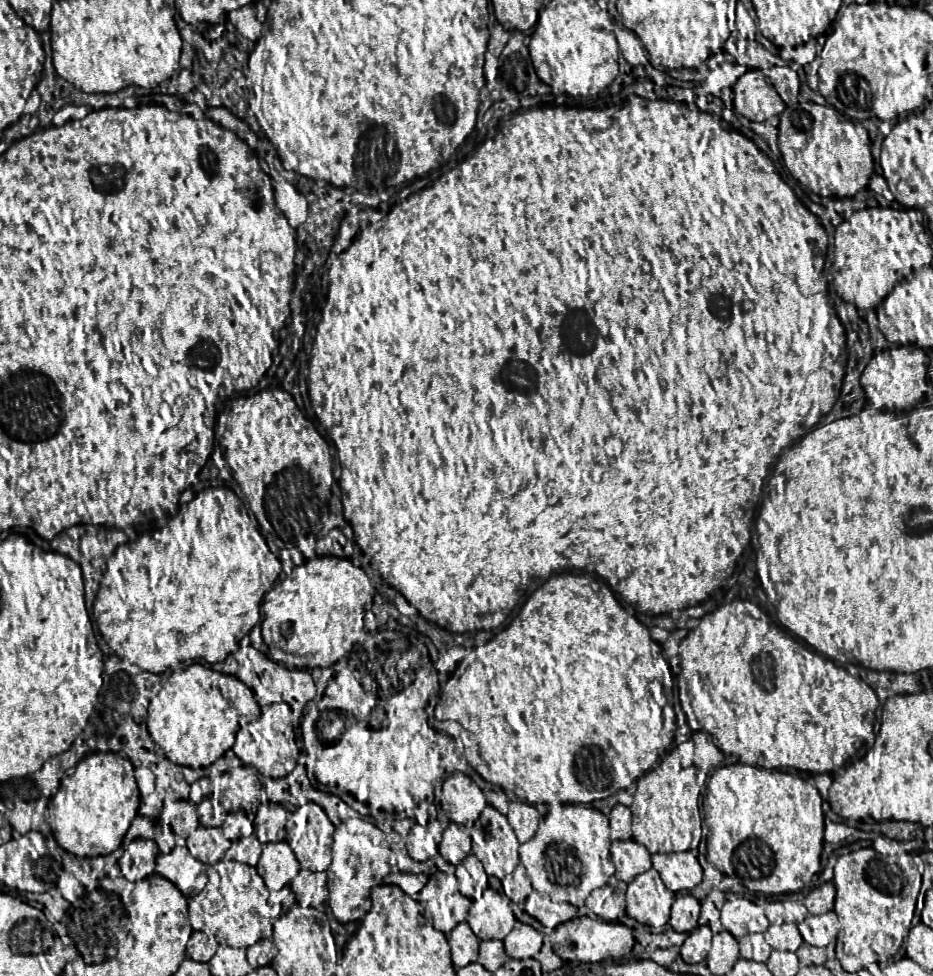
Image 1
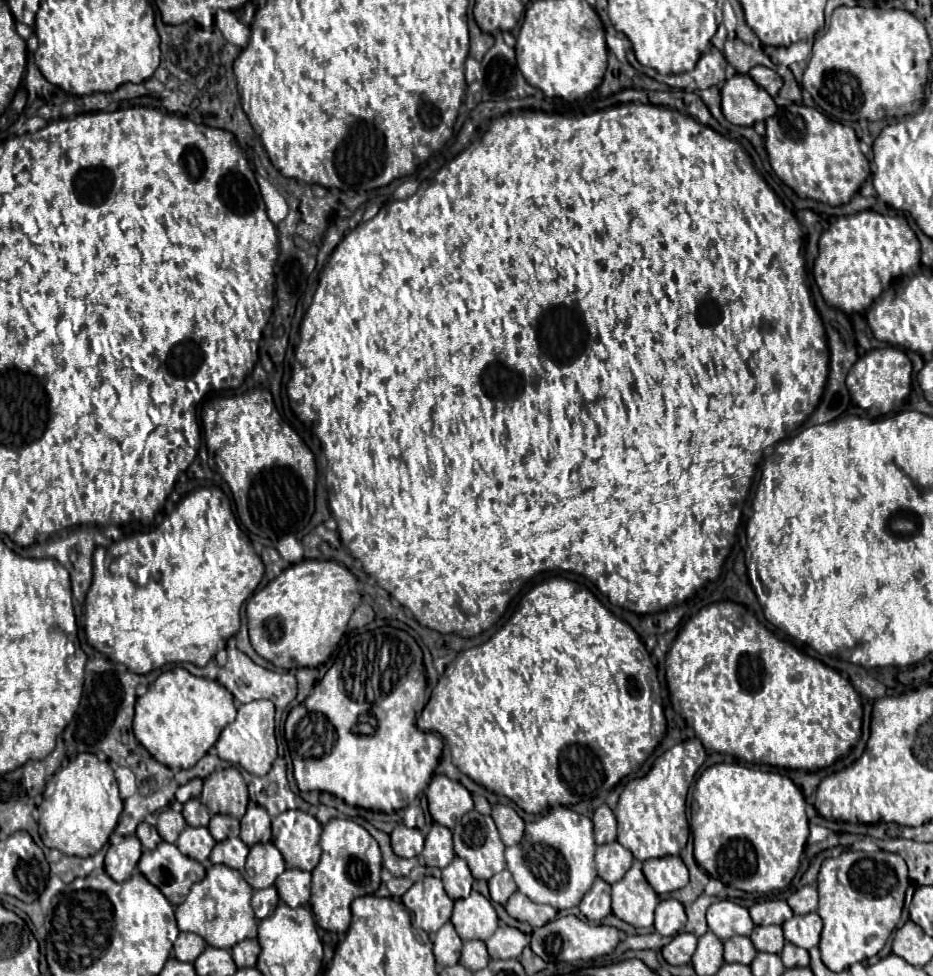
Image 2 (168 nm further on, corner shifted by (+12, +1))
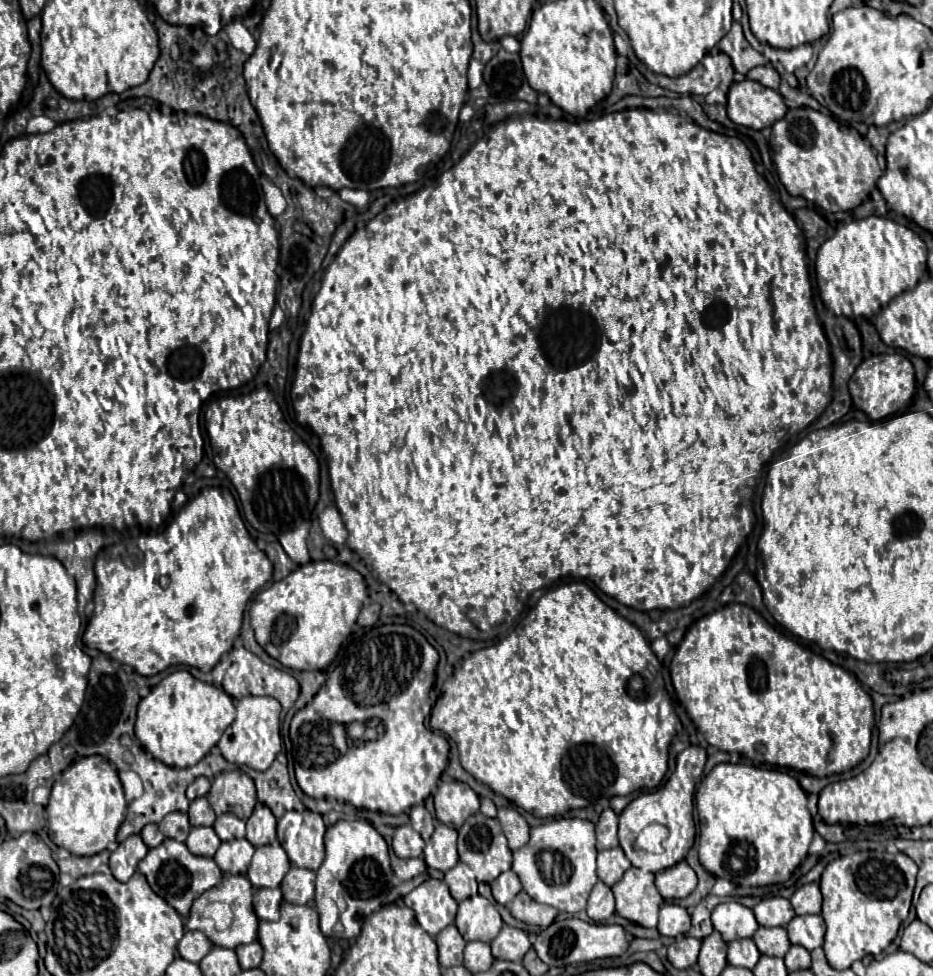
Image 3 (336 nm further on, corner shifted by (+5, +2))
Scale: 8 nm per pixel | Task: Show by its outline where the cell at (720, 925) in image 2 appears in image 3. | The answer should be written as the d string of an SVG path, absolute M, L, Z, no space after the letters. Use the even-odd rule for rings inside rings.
M721 903L711 913L713 927L721 933L723 941L735 941L743 937L753 937L757 931L757 921L751 909L739 905L739 903Z

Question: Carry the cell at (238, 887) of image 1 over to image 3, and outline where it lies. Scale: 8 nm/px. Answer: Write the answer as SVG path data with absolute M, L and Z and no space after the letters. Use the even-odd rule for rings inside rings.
M225 875L219 887L205 891L199 899L195 899L191 907L191 915L187 919L189 929L203 931L215 945L235 949L243 943L253 943L257 939L257 925L259 919L251 905L253 887L247 877L243 875Z

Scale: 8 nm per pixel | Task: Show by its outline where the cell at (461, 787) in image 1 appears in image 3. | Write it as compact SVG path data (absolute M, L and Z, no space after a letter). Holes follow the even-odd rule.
M443 774L435 791L434 807L436 818L459 829L467 817L479 811L479 795L467 785Z

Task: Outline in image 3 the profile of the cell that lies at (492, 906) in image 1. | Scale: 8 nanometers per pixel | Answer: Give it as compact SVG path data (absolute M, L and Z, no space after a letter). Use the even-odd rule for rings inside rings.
M473 895L459 903L455 925L465 941L489 943L501 931L503 921L491 901L481 895Z

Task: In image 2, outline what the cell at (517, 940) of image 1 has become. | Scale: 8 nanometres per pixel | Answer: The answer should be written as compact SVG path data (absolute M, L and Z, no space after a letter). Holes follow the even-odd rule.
M500 926L488 940L490 958L518 958L520 952L528 946L528 936L512 926Z

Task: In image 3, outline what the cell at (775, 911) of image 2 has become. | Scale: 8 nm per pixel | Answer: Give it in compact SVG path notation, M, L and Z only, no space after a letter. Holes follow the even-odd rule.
M783 897L763 899L753 907L753 913L757 917L757 923L763 927L785 927L795 917L791 903Z

